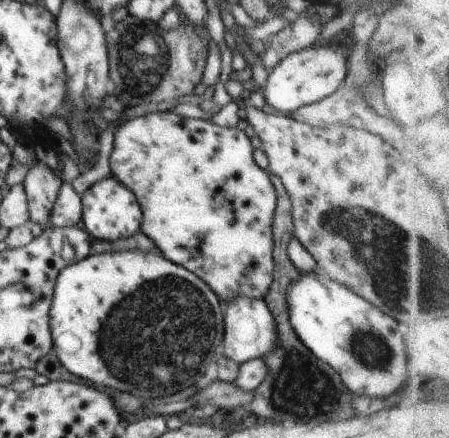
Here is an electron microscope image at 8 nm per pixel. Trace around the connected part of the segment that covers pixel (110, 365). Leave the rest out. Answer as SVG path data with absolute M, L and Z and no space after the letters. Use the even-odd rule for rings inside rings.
M126 249L124 251L106 251L88 255L86 258L65 266L57 276L53 290L53 301L50 309L50 328L53 351L59 361L72 373L84 380L97 384L106 390L129 392L146 402L160 401L164 396L171 396L188 387L196 387L196 382L204 376L208 364L212 364L222 355L222 344L225 334L224 307L220 310L218 298L211 288L187 268L173 263L158 252L142 252Z

